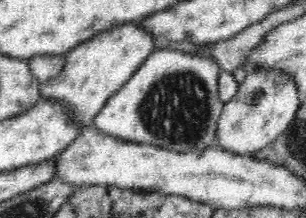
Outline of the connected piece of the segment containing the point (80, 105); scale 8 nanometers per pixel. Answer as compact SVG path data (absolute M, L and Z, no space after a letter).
M134 21L96 33L90 40L78 44L64 55L62 70L57 75L39 83L40 100L52 100L55 104L63 105L63 112L67 113L67 120L71 124L92 127L93 118L110 95L118 91L155 51L156 41Z

